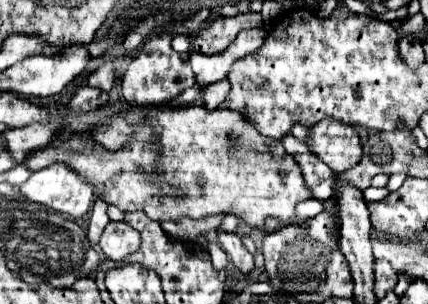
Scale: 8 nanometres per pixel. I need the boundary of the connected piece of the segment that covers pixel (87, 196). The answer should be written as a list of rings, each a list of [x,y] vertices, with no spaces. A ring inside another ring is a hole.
[[[65,164],[33,172],[21,186],[21,194],[31,202],[45,204],[73,218],[85,216],[95,200],[95,188],[91,184],[81,184],[81,176]]]

